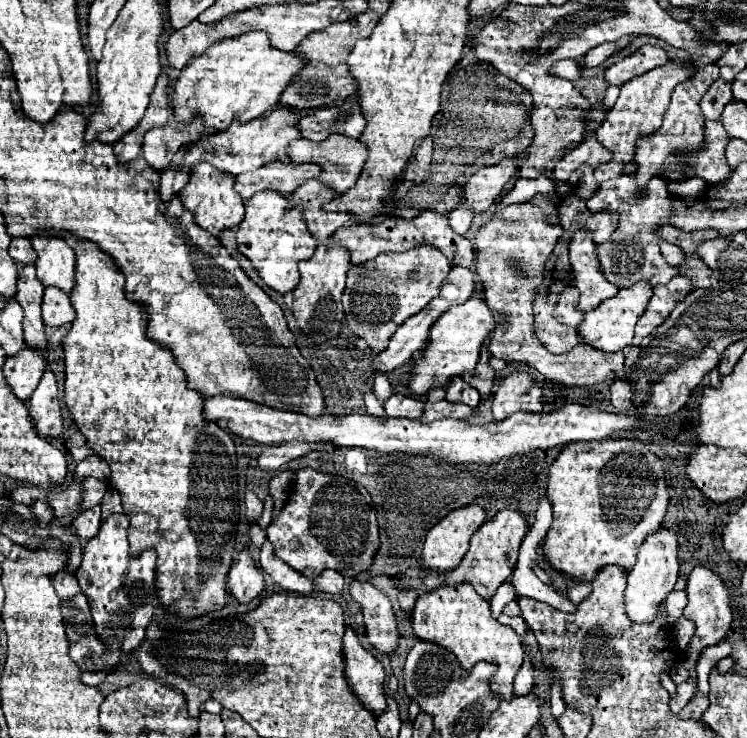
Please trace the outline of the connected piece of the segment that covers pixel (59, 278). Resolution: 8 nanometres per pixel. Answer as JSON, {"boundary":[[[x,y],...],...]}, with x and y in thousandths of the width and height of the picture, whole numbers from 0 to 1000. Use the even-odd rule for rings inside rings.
{"boundary":[[[40,322],[46,339],[51,341],[48,352],[48,374],[59,388],[75,388],[86,396],[94,396],[99,388],[99,360],[102,347],[96,336],[83,322]]]}

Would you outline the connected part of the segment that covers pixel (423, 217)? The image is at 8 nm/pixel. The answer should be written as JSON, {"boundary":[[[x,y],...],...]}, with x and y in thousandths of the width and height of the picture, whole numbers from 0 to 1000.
{"boundary":[[[565,287],[554,298],[538,298],[538,295],[517,295],[503,304],[471,304],[458,306],[444,320],[447,328],[455,328],[463,333],[471,344],[471,358],[487,358],[490,352],[498,352],[501,347],[511,341],[544,341],[554,333],[576,331],[586,336],[605,360],[624,360],[632,363],[635,355],[635,336],[627,336],[627,325],[616,317],[610,317],[600,299],[600,291],[592,293],[584,287]]]}

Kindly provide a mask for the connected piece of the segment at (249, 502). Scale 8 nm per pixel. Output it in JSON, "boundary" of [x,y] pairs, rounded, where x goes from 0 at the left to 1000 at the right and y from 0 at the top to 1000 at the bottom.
{"boundary":[[[337,667],[329,669],[329,702],[332,702],[332,707],[348,705],[351,688],[353,688],[353,683],[351,683],[351,678],[343,669],[337,669]]]}

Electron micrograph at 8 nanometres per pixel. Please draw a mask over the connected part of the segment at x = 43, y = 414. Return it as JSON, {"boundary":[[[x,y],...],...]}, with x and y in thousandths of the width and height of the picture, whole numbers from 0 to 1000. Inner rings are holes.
{"boundary":[[[62,501],[46,537],[40,539],[40,561],[51,580],[51,588],[59,593],[80,591],[83,588],[83,561],[80,561],[80,542],[78,542],[78,523],[75,509],[70,501]]]}

